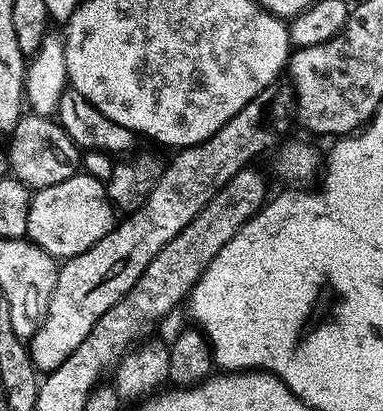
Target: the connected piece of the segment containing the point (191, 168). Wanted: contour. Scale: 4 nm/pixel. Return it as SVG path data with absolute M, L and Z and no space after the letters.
M275 82L260 90L260 94L256 94L256 98L252 98L252 102L244 106L244 110L240 110L228 122L224 122L224 126L220 126L220 130L216 130L216 134L212 134L204 142L195 144L193 148L175 151L171 155L174 157L163 167L162 176L145 202L135 212L129 213L123 224L122 221L115 223L112 231L100 238L100 242L84 250L84 254L73 256L59 267L56 286L52 290L44 322L28 341L31 356L29 359L39 373L45 374L53 368L58 368L60 362L64 362L64 358L68 358L68 354L72 354L72 350L76 350L76 346L80 346L80 342L88 338L88 330L96 326L99 318L116 302L120 302L120 298L124 298L128 290L132 290L140 274L144 274L148 262L152 262L158 251L169 240L176 238L176 234L180 234L180 230L184 230L184 226L188 226L192 218L196 218L198 211L214 197L214 193L220 191L241 168L254 162L261 152L269 153L279 143L280 138L287 135L285 132L290 128L290 120L292 124L292 113L295 111L294 90L289 86L281 88L280 85L281 83Z

